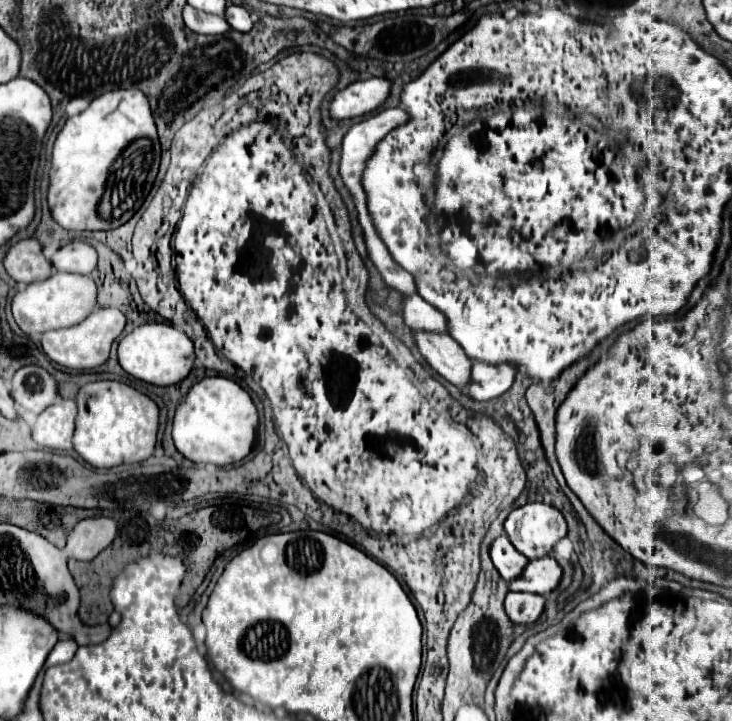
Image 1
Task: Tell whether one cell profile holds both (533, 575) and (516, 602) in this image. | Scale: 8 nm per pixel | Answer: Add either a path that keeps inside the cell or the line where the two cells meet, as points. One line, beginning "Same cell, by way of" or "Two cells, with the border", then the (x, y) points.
Two cells, with the border (508, 590), (516, 592), (536, 593), (539, 595), (544, 595), (546, 597)

